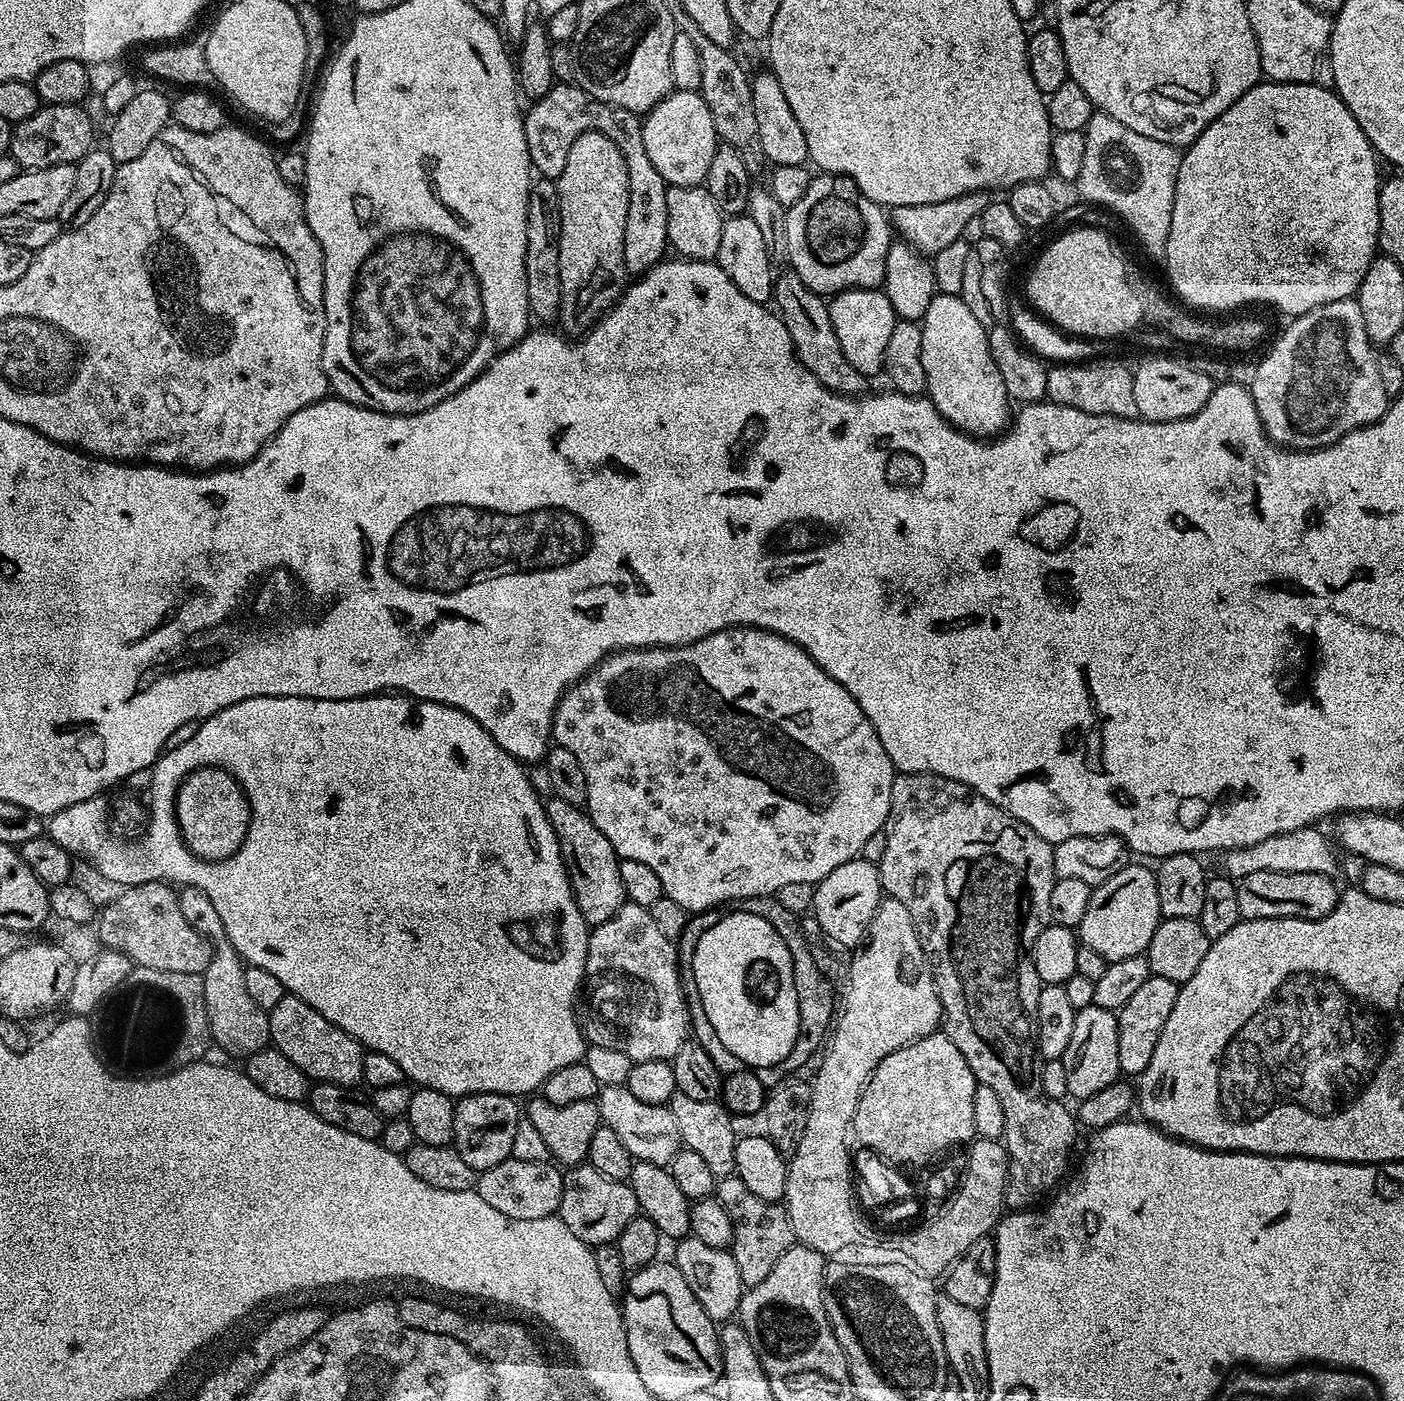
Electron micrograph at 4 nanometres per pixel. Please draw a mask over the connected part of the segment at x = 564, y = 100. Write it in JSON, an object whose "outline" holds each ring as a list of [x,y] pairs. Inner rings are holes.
{"outline":[[[556,82],[542,99],[523,113],[526,150],[537,177],[556,181],[566,166],[566,154],[574,146],[574,138],[587,132],[601,132],[618,146],[628,167],[628,217],[624,235],[624,271],[628,274],[643,274],[655,268],[669,251],[666,230],[666,190],[670,187],[654,170],[650,154],[646,154],[644,125],[641,117],[630,110],[603,104],[586,94],[572,82]]]}

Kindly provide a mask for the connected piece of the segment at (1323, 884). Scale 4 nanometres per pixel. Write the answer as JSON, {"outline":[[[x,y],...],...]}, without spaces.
{"outline":[[[1261,870],[1254,874],[1247,874],[1238,880],[1236,889],[1238,890],[1238,910],[1241,917],[1245,920],[1281,920],[1283,916],[1286,918],[1298,918],[1299,920],[1317,920],[1326,914],[1330,914],[1330,910],[1334,910],[1338,899],[1338,887],[1336,888],[1336,880],[1331,876],[1324,876],[1322,873],[1272,873]]]}

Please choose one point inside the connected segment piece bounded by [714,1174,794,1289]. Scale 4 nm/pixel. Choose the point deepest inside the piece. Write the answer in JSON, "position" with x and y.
{"position":[761,1232]}

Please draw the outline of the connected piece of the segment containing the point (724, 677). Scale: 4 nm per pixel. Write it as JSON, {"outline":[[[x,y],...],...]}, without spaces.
{"outline":[[[743,626],[727,628],[724,632],[715,632],[693,644],[679,644],[677,648],[626,648],[619,652],[613,652],[611,656],[604,657],[591,672],[584,675],[578,683],[572,685],[560,697],[556,712],[552,716],[551,739],[559,747],[570,750],[570,754],[574,754],[578,758],[578,762],[582,762],[582,774],[586,774],[586,794],[588,795],[586,811],[588,817],[592,819],[594,826],[598,826],[598,830],[602,830],[602,834],[606,834],[606,838],[610,838],[610,846],[614,846],[616,855],[621,860],[643,862],[645,866],[650,866],[650,870],[654,870],[654,874],[658,874],[658,878],[662,881],[664,895],[674,902],[678,902],[678,906],[682,906],[690,914],[706,912],[709,908],[724,906],[727,900],[747,902],[752,896],[772,896],[782,886],[787,886],[789,882],[806,882],[815,886],[819,884],[822,878],[826,878],[826,874],[830,874],[830,870],[842,866],[848,860],[857,859],[862,850],[862,845],[873,834],[881,831],[884,823],[888,820],[890,802],[892,801],[892,787],[898,775],[898,769],[892,763],[890,754],[886,754],[886,746],[882,746],[882,738],[878,738],[876,727],[872,725],[870,718],[866,718],[862,706],[858,706],[858,702],[850,694],[850,690],[846,690],[846,686],[842,686],[834,678],[830,678],[826,674],[826,670],[822,670],[822,666],[818,666],[818,662],[814,662],[814,658],[810,658],[810,654],[806,654],[806,650],[792,640],[778,635],[777,632],[767,632],[761,628],[746,628]]]}

